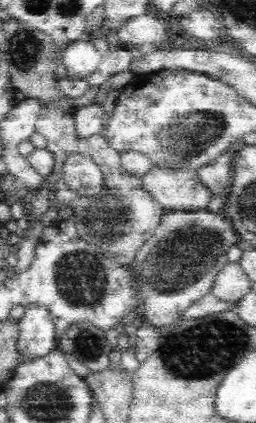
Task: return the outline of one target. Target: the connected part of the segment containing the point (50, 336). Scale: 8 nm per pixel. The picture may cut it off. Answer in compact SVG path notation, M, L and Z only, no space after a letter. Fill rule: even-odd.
M41 303L25 307L25 314L19 320L18 328L18 349L21 355L36 359L58 344L55 319L49 308Z

